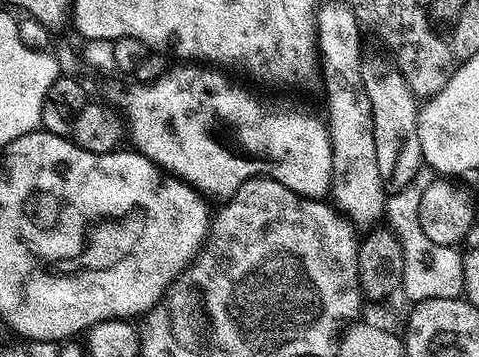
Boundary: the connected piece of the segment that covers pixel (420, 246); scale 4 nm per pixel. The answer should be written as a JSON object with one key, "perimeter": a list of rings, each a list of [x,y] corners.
{"perimeter":[[[411,184],[404,189],[391,193],[386,199],[385,223],[389,230],[399,241],[402,248],[404,266],[401,291],[410,298],[409,301],[422,301],[424,299],[452,299],[462,294],[463,290],[463,260],[461,251],[457,247],[435,244],[425,235],[419,223],[418,207],[422,188]]]}

